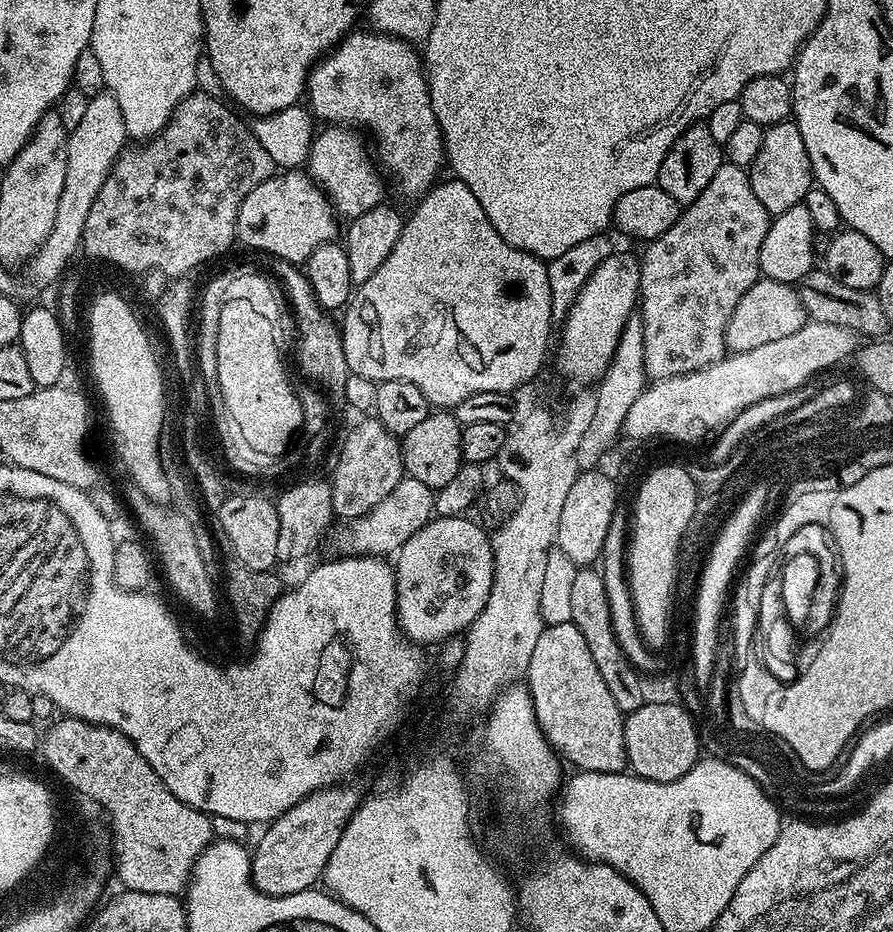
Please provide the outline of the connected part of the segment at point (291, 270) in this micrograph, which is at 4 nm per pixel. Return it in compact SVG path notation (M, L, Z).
M271 257L271 270L284 282L282 283L287 301L294 317L296 331L296 347L298 346L298 362L301 370L309 381L323 387L333 405L344 404L346 378L349 376L348 363L345 358L343 333L339 325L334 324L331 316L317 299L314 298L313 288L308 282L307 275L288 260Z

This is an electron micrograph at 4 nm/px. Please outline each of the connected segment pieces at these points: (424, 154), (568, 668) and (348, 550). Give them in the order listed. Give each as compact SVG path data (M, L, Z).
M367 31L349 32L309 75L306 104L317 121L355 126L372 135L376 139L375 155L386 172L388 167L387 175L390 180L392 175L397 190L404 196L419 198L437 183L440 167L446 164L444 135L434 118L426 65L409 41Z
M566 623L544 627L534 646L534 654L530 654L526 687L532 696L536 724L554 751L567 763L569 760L573 769L582 772L622 772L628 768L624 741L625 713L620 711L618 702L614 702L614 694L610 694L602 674L598 674L598 666L594 666L594 658L590 658L586 638L582 638L582 630L578 630L578 626Z
M405 478L398 482L398 486L394 486L394 490L390 494L386 494L386 498L382 498L382 502L378 502L378 506L374 506L374 510L370 510L365 516L359 516L356 520L351 521L350 526L340 536L341 553L344 556L378 556L381 558L391 557L400 551L410 537L418 530L422 530L422 526L427 524L434 516L434 489L426 486L426 482L418 482L411 478Z

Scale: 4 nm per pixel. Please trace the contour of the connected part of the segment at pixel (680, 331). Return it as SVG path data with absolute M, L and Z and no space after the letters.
M726 162L718 170L718 174L714 174L714 178L710 178L706 190L702 190L702 194L698 194L698 198L694 198L694 202L687 204L681 211L680 217L674 222L674 226L670 226L670 230L666 230L666 234L662 234L645 247L648 249L645 250L644 256L642 255L640 260L638 319L644 328L644 375L649 381L665 380L667 376L684 376L688 372L697 372L703 368L709 368L711 364L716 364L725 358L728 348L726 330L730 322L730 314L734 314L734 306L738 306L742 294L746 294L746 290L750 290L750 286L754 286L762 276L760 251L762 250L762 242L766 238L769 223L770 217L766 206L762 206L762 202L758 202L754 190L750 190L750 178L747 171Z

